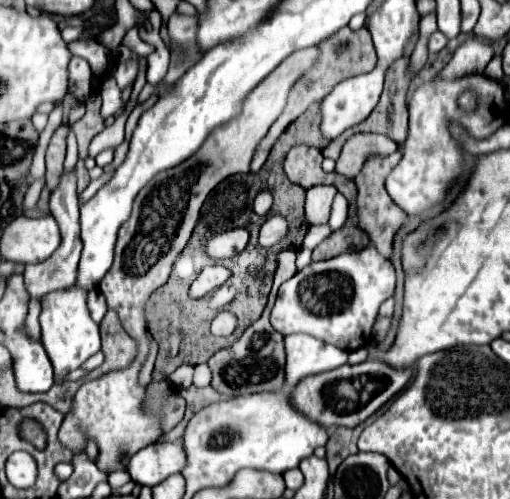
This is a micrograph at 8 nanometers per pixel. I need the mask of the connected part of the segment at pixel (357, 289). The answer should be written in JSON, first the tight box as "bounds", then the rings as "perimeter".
{"bounds":[270,244,394,352],"perimeter":[[[370,244],[360,252],[346,252],[298,270],[280,286],[270,324],[276,332],[282,332],[282,336],[302,332],[348,352],[358,350],[370,344],[378,308],[394,294],[394,286],[394,266],[376,252],[374,244]]]}

